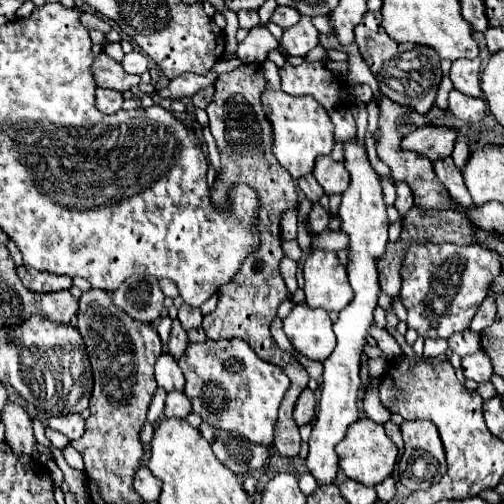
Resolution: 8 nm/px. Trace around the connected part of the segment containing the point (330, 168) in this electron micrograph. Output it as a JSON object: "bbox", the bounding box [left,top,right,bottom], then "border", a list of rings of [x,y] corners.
{"bbox":[312,143,350,195],"border":[[[336,143],[330,155],[322,155],[320,159],[316,159],[316,167],[312,173],[316,175],[316,181],[322,185],[326,195],[342,193],[350,183],[350,175],[344,167],[342,145]]]}

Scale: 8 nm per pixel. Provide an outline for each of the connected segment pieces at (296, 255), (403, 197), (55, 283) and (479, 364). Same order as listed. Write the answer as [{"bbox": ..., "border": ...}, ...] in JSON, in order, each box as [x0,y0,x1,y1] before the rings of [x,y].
[{"bbox":[282,240,302,261],"border":[[[282,240],[282,249],[285,252],[285,256],[294,261],[299,261],[302,257],[302,250],[300,249],[297,240]]]},{"bbox":[394,183,414,217],"border":[[[396,183],[396,193],[398,193],[398,197],[396,197],[394,207],[404,217],[410,211],[410,207],[414,205],[414,195],[412,195],[412,191],[410,191],[410,187],[406,183]]]},{"bbox":[18,267,72,293],"border":[[[18,267],[20,279],[24,287],[28,287],[34,293],[52,293],[52,291],[64,291],[72,287],[72,277],[68,275],[52,275],[46,271],[32,271],[30,267]]]},{"bbox":[462,351,494,383],"border":[[[478,351],[474,355],[462,357],[462,371],[464,371],[466,379],[474,379],[476,383],[490,381],[490,377],[494,373],[492,361],[484,351]]]}]

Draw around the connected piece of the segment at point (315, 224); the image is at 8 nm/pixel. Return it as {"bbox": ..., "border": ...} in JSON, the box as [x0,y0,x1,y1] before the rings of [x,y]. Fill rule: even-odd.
{"bbox":[308,203,330,233],"border":[[[316,203],[308,215],[308,229],[312,233],[322,233],[324,229],[328,229],[328,221],[330,221],[328,211]]]}

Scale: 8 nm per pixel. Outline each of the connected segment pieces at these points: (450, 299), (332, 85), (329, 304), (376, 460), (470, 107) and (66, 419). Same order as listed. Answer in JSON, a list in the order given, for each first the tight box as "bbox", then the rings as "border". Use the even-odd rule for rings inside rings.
[{"bbox":[400,243,502,339],"border":[[[422,243],[408,247],[400,275],[402,275],[402,291],[400,301],[404,303],[408,311],[408,327],[416,329],[422,337],[440,337],[448,339],[454,333],[468,331],[470,321],[474,313],[478,311],[480,303],[486,299],[486,293],[490,285],[496,281],[496,277],[502,273],[502,259],[496,251],[484,249],[478,243],[472,245],[454,245],[454,243]]]},{"bbox":[280,61,340,111],"border":[[[320,61],[300,65],[286,63],[280,69],[280,85],[284,93],[294,97],[312,95],[326,111],[334,109],[340,103],[340,81]]]},{"bbox":[304,249,352,311],"border":[[[314,249],[304,261],[306,305],[324,311],[342,311],[352,301],[346,267],[334,251]]]},{"bbox":[336,419,398,487],"border":[[[358,419],[348,427],[346,437],[342,439],[342,443],[336,445],[336,453],[340,459],[340,469],[344,471],[344,475],[348,479],[366,483],[368,487],[374,487],[378,483],[382,483],[386,477],[392,475],[394,465],[396,465],[396,455],[398,449],[396,445],[388,439],[386,431],[382,425],[370,421],[370,419]]]},{"bbox":[448,89,486,123],"border":[[[452,89],[448,93],[448,111],[466,123],[480,123],[484,119],[486,107],[480,97],[474,99],[474,97],[468,97],[468,95]]]},{"bbox":[48,415,84,441],"border":[[[64,415],[64,417],[50,417],[48,427],[54,431],[64,433],[68,439],[76,441],[84,433],[84,417],[82,415]]]}]

